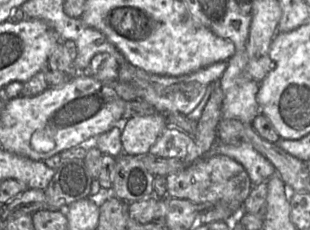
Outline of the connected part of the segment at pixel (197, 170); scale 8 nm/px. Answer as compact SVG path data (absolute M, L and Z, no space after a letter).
M214 155L200 158L183 170L166 176L167 196L186 199L193 203L239 202L243 204L253 187L245 168L236 160L226 155Z

